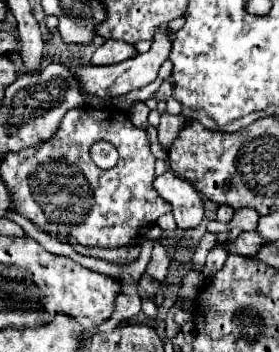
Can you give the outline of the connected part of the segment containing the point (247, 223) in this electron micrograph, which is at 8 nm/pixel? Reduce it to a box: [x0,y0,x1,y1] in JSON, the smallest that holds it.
[226,209,260,231]

